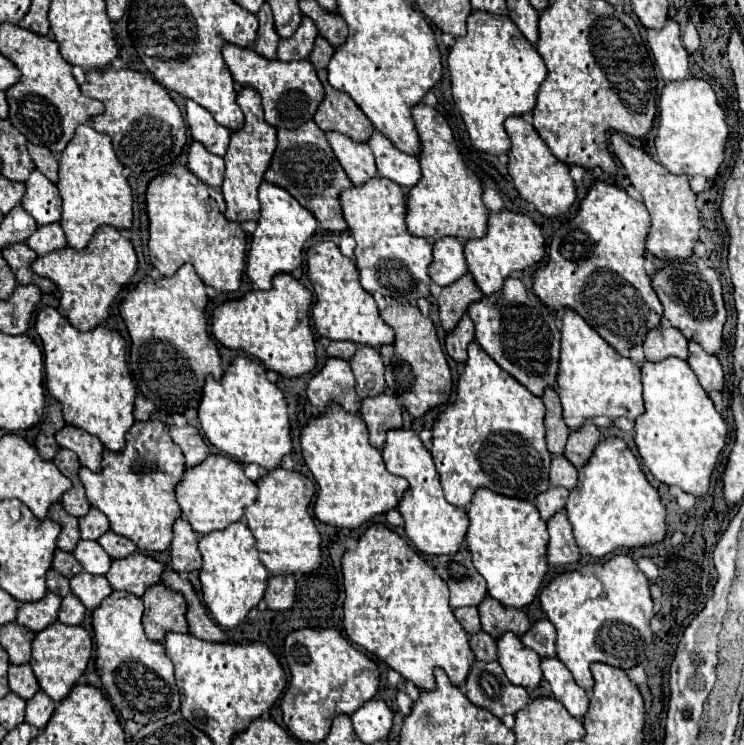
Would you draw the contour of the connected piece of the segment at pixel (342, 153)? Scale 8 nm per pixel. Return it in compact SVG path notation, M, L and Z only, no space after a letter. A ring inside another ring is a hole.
M326 133L330 137L330 145L340 161L340 165L344 167L346 175L350 177L350 181L360 187L364 185L370 177L376 177L376 161L374 161L374 153L366 143L356 143L350 141L350 137L340 135L340 133Z

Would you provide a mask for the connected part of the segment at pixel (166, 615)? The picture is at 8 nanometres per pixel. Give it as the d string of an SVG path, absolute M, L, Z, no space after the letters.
M152 585L146 595L142 597L144 599L144 617L142 617L142 623L144 623L144 631L146 631L146 637L150 641L158 641L162 643L164 641L164 635L174 631L174 633L188 633L188 621L186 621L186 599L182 593L172 593L166 585Z

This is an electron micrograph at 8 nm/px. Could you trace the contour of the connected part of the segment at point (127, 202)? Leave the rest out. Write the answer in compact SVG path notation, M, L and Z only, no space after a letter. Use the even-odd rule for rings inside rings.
M80 125L70 145L62 151L58 189L64 201L60 225L64 227L72 249L86 249L102 225L116 229L132 227L132 187L124 177L124 167L112 149L110 137L94 131L92 125Z

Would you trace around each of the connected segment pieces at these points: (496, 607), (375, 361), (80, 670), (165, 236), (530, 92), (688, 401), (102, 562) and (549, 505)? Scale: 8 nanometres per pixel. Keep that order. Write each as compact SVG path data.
M486 597L486 601L478 605L478 611L482 619L482 631L492 635L494 639L500 639L504 633L522 637L530 629L528 615L522 609L506 609L492 597Z
M358 345L358 353L354 355L354 361L350 361L354 377L356 377L356 393L366 397L376 397L386 391L384 381L384 361L380 353L370 349L368 345Z
M60 621L52 623L48 629L36 633L32 641L32 669L36 679L40 681L42 691L50 695L52 701L60 703L70 689L78 683L78 679L84 675L88 661L92 657L92 637L86 629L76 625L62 625Z
M174 167L150 181L146 207L150 217L150 259L164 277L172 277L178 267L192 263L200 279L216 291L234 293L240 289L248 237L240 223L232 223L224 217L226 201L220 189L202 185L186 167Z
M474 11L468 17L468 33L464 37L458 37L456 45L450 49L448 69L450 69L450 79L452 79L452 97L466 123L472 145L478 151L484 151L490 155L508 153L510 137L504 129L504 121L512 115L522 117L522 115L534 111L534 105L538 99L538 89L548 75L548 69L546 69L542 57L538 55L538 51L526 41L526 37L522 37L520 29L514 25L514 21L510 17L494 17L490 13Z
M668 357L660 363L646 361L642 365L644 405L646 413L636 419L636 447L650 473L682 491L702 497L708 493L710 475L718 455L726 445L728 427L708 393L698 383L690 365L678 357Z
M80 541L74 549L74 557L82 563L84 571L92 575L104 575L110 569L110 555L100 547L98 541Z
M550 487L546 493L542 493L542 497L538 497L538 501L536 501L540 517L544 521L548 521L554 513L564 511L568 495L570 495L568 489L558 489L558 487Z

